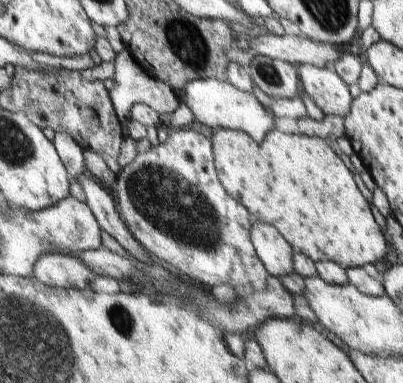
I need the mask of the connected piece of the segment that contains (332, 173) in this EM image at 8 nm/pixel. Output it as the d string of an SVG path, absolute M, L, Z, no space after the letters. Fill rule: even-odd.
M228 128L215 130L212 140L220 182L227 192L247 207L254 220L274 226L286 238L294 253L301 253L314 262L333 261L344 270L375 264L384 256L384 238L370 216L366 200L356 188L350 170L324 140L300 134L284 134L275 128L262 143L242 130Z

